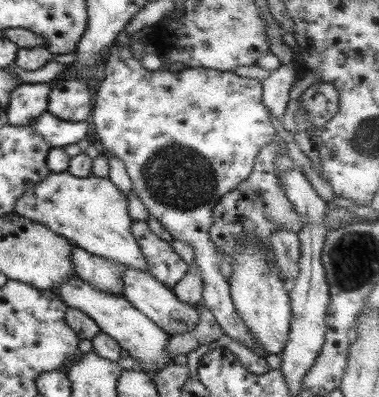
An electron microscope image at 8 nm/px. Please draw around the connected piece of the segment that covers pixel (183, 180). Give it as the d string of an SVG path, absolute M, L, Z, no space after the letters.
M127 48L110 53L101 64L102 76L94 86L95 101L92 102L91 112L93 131L102 145L102 153L111 152L121 158L132 190L148 214L157 219L171 235L173 231L193 231L191 239L181 241L189 241L189 245L193 246L194 264L203 279L201 303L209 309L221 331L249 351L265 357L267 353L262 345L235 312L229 285L219 273L221 255L208 238L213 205L221 195L235 189L249 175L259 150L275 138L276 131L271 126L270 113L262 104L262 83L256 79L239 77L233 72L189 67L174 73L169 72L168 67L169 64L163 63L157 70L147 70L131 56Z

